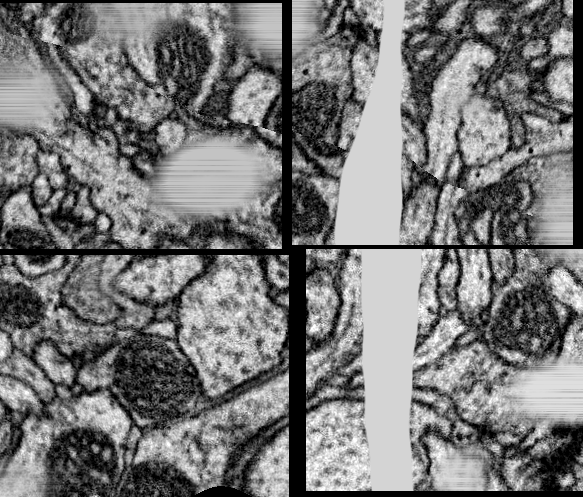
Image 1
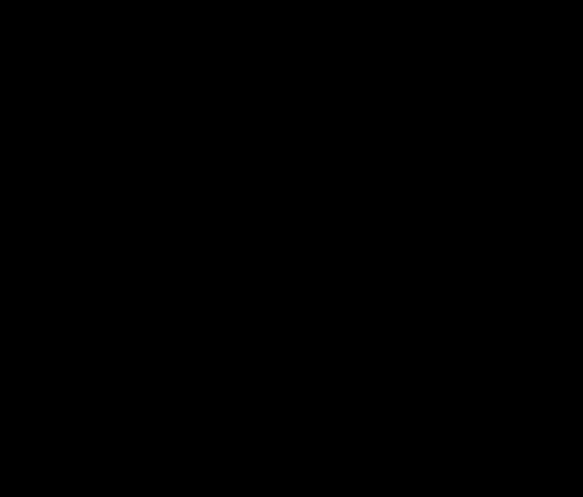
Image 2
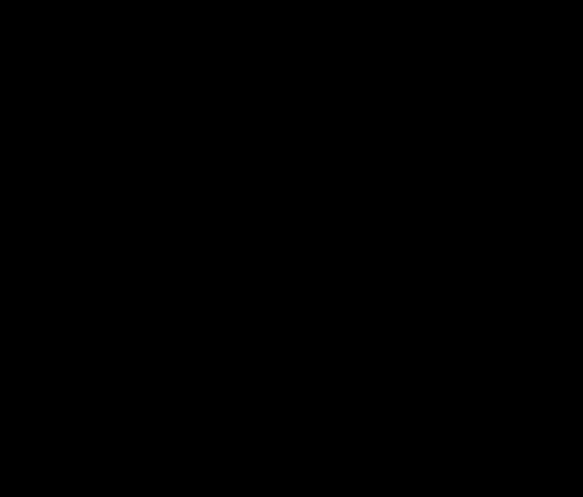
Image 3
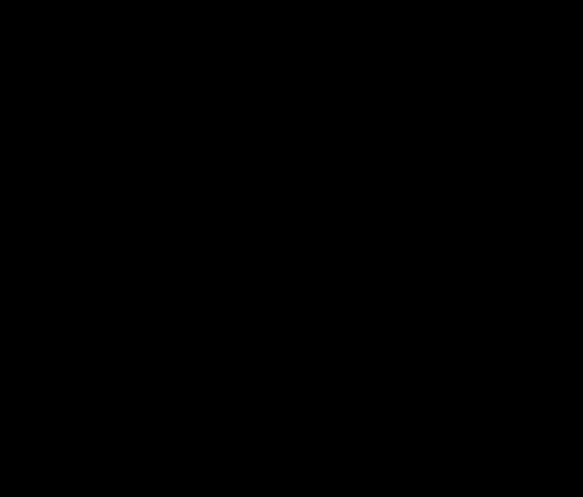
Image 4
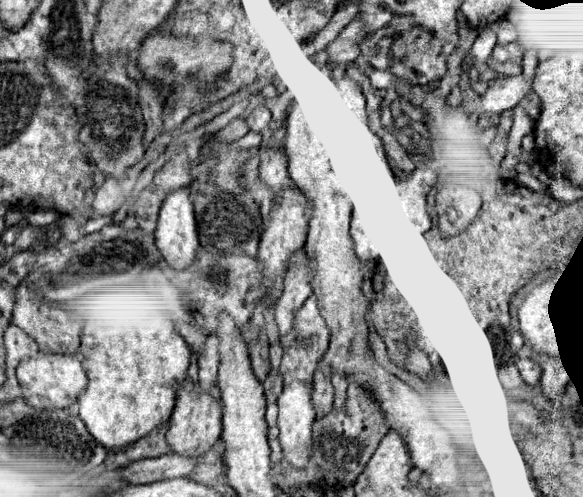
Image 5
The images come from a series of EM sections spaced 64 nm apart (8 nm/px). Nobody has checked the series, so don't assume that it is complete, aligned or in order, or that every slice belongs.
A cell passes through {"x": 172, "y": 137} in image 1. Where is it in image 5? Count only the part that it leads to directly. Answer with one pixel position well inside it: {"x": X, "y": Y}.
{"x": 111, "y": 199}

